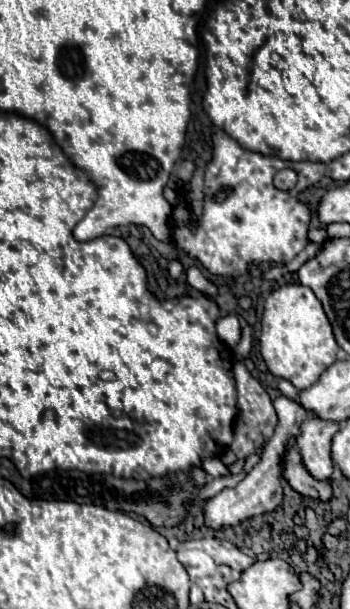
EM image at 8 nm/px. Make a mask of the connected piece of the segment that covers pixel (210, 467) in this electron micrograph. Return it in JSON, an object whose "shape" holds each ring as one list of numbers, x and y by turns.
{"shape":[[218,457,203,459,202,466,204,470,214,478,230,473,227,466,225,466]]}

